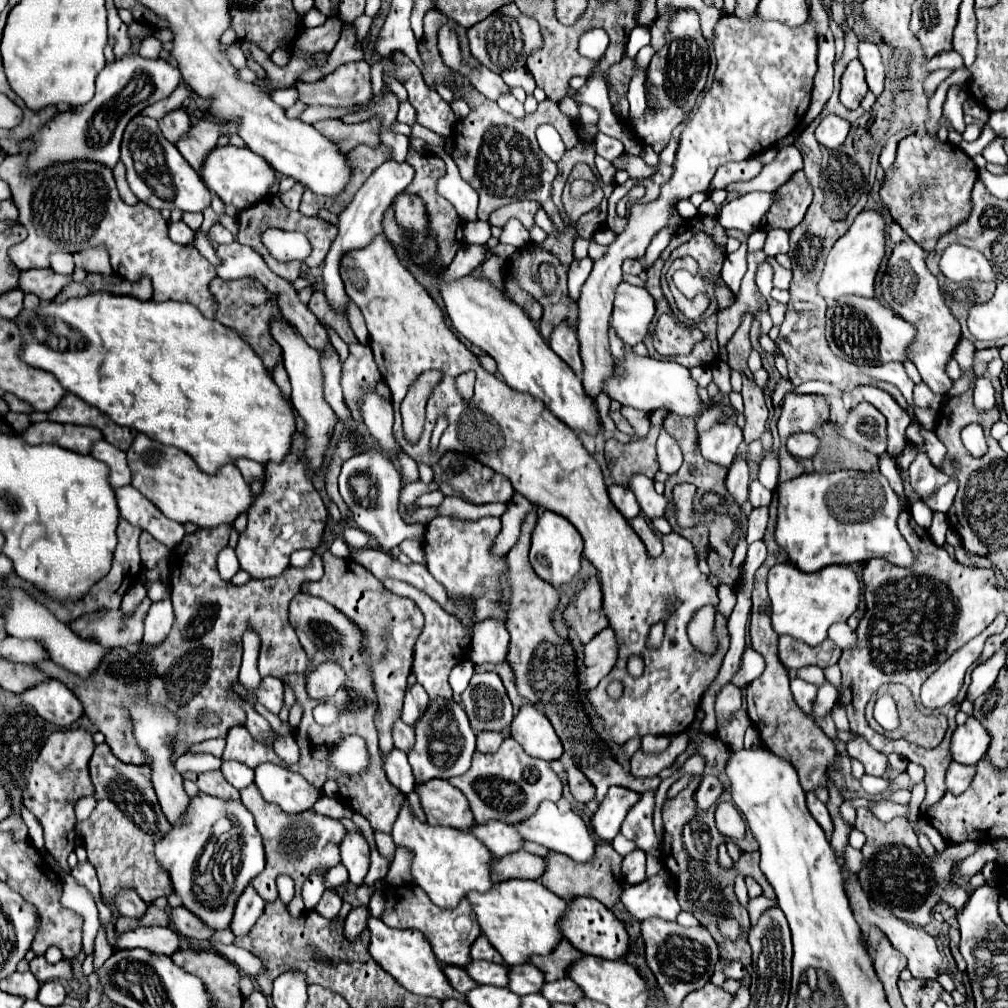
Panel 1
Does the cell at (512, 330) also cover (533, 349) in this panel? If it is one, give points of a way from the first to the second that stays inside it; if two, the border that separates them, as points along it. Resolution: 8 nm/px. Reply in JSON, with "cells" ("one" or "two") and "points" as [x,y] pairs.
{"cells":"one","points":[[525,337]]}

